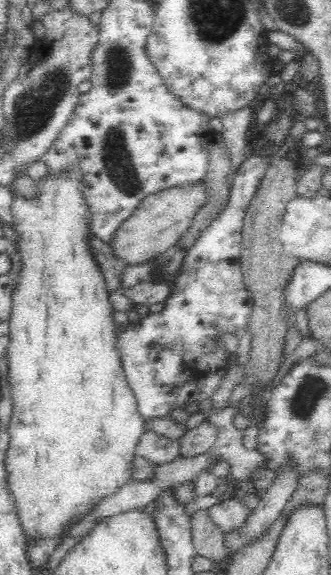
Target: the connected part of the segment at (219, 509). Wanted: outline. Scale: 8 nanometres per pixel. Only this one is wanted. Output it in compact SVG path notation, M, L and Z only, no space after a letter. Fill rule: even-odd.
M236 498L223 500L209 508L209 515L224 533L243 530L250 514L249 508Z

